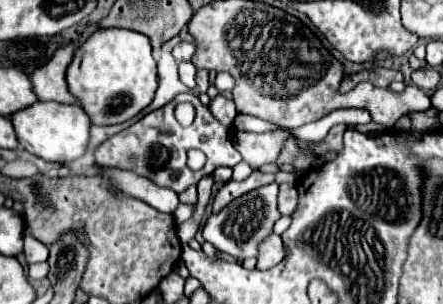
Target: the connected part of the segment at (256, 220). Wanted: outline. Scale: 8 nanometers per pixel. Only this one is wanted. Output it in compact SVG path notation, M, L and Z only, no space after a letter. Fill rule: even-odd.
M267 184L249 194L243 194L241 198L235 198L221 212L209 216L209 220L205 222L205 228L203 228L203 238L207 242L211 242L217 250L227 252L233 258L257 256L259 242L263 242L273 232L273 224L281 216L277 210L277 194L279 194L279 186Z

